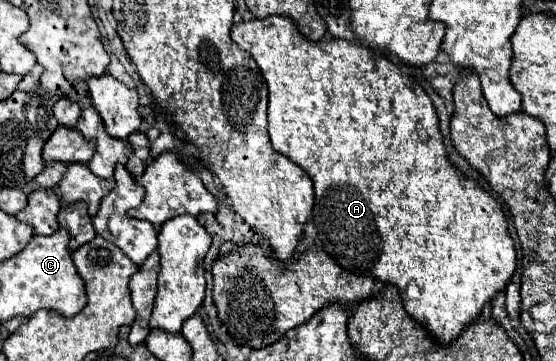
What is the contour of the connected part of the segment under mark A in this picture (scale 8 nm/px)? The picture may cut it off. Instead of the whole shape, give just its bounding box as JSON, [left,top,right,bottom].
[231,17,515,345]

